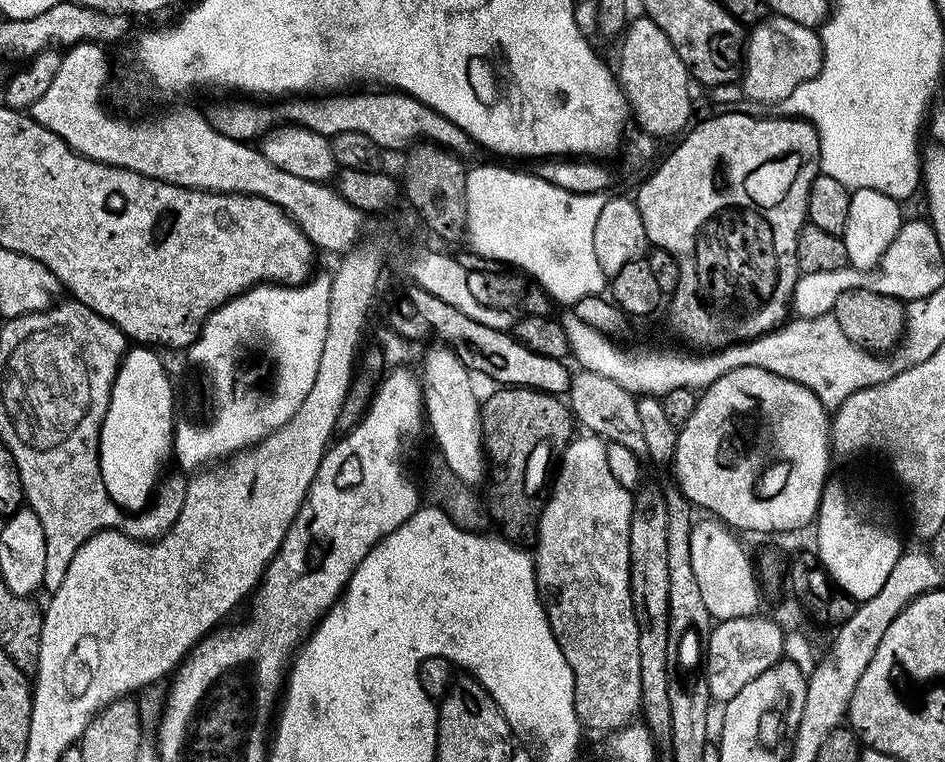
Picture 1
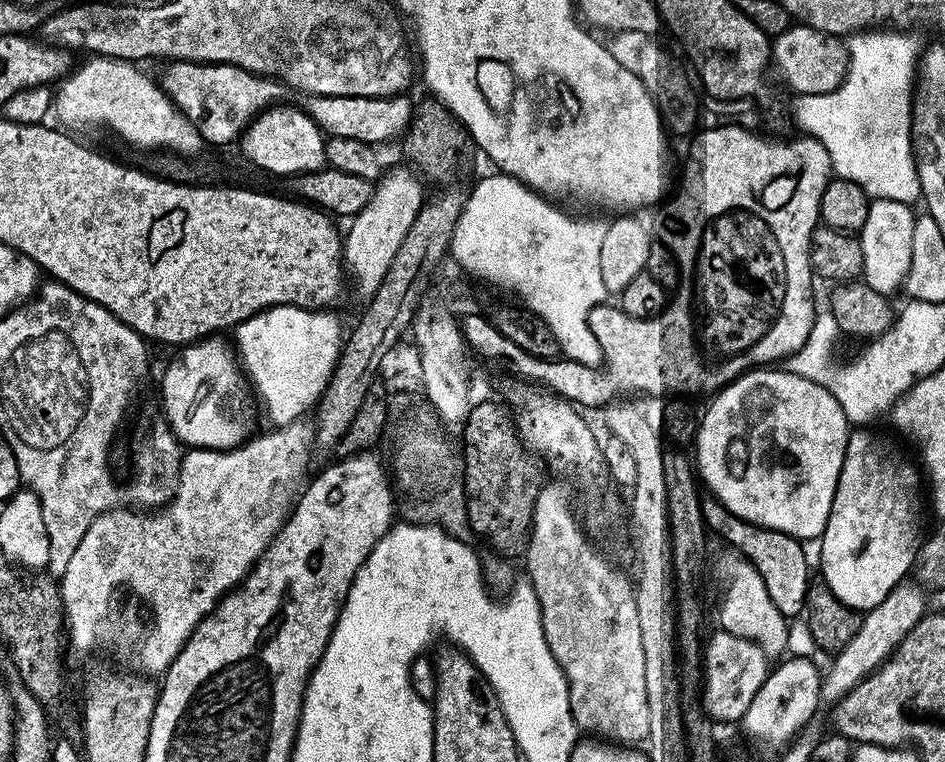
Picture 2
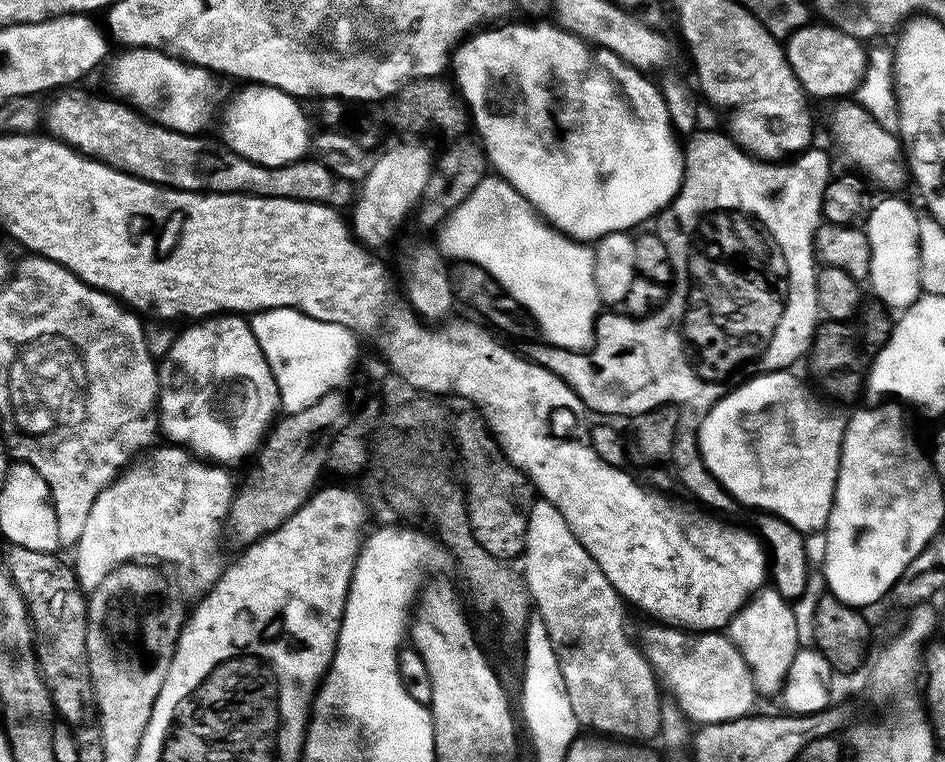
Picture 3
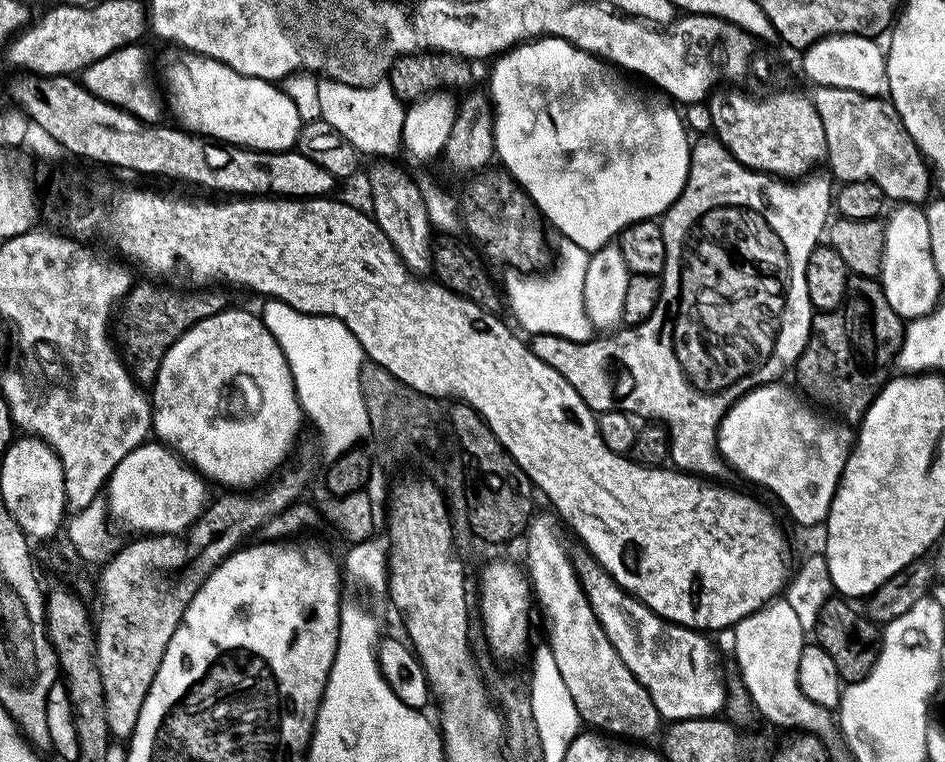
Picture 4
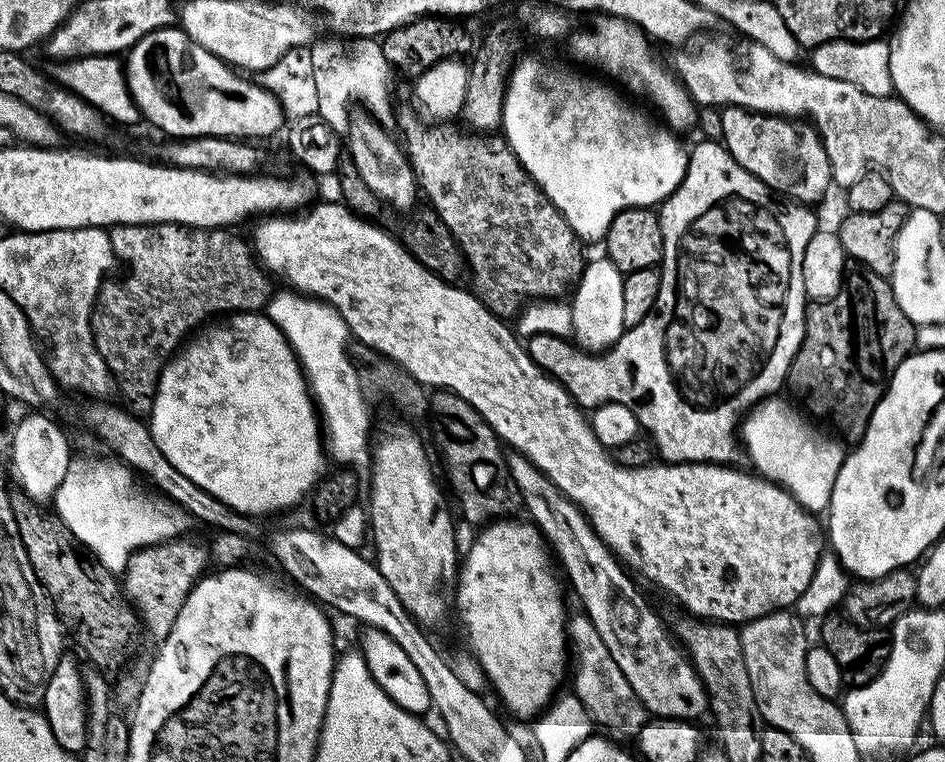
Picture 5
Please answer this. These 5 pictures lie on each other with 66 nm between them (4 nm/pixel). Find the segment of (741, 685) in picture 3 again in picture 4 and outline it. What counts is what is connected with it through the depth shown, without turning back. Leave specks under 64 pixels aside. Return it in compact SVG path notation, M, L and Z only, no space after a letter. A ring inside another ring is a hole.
M577 551L574 556L576 575L590 606L596 610L610 646L626 662L626 670L650 694L661 721L716 718L723 713L726 684L716 669L716 652L707 635L694 628L684 628L664 620L654 610L640 603L619 588L589 552Z

